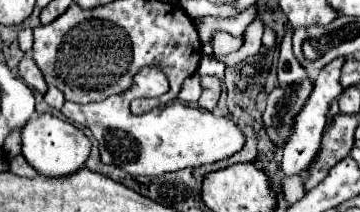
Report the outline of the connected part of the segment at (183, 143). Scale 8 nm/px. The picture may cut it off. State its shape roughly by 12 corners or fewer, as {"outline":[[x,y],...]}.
{"outline":[[160,69],[101,103],[65,103],[101,161],[163,175],[231,157],[239,127],[197,105],[145,115],[131,101],[166,93]]}

